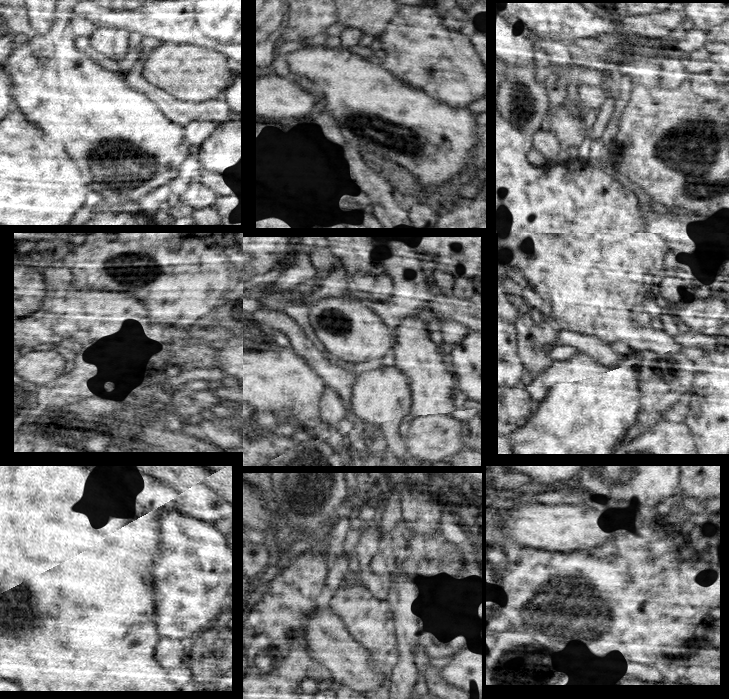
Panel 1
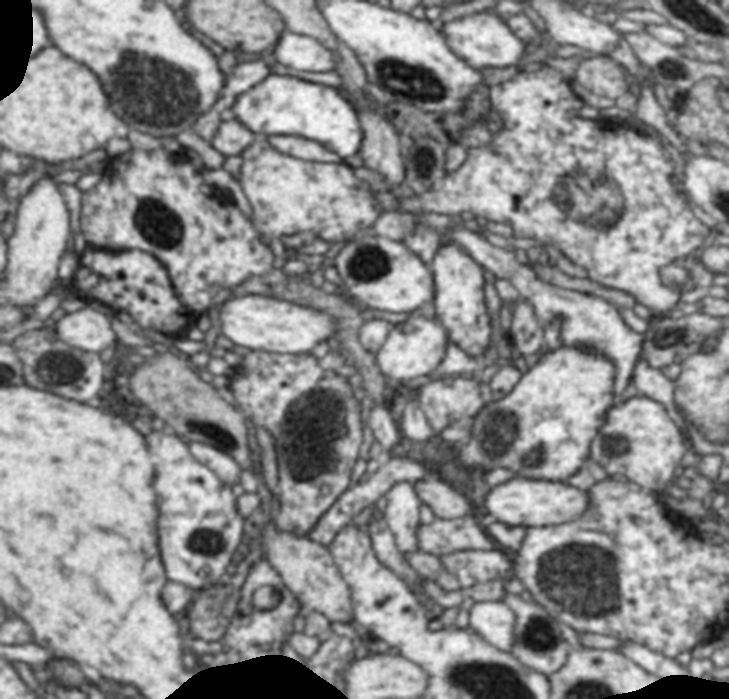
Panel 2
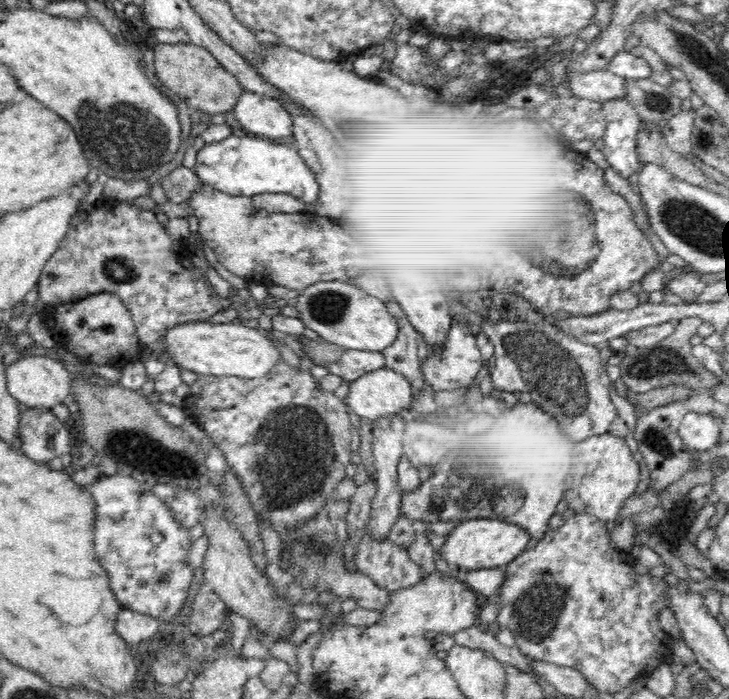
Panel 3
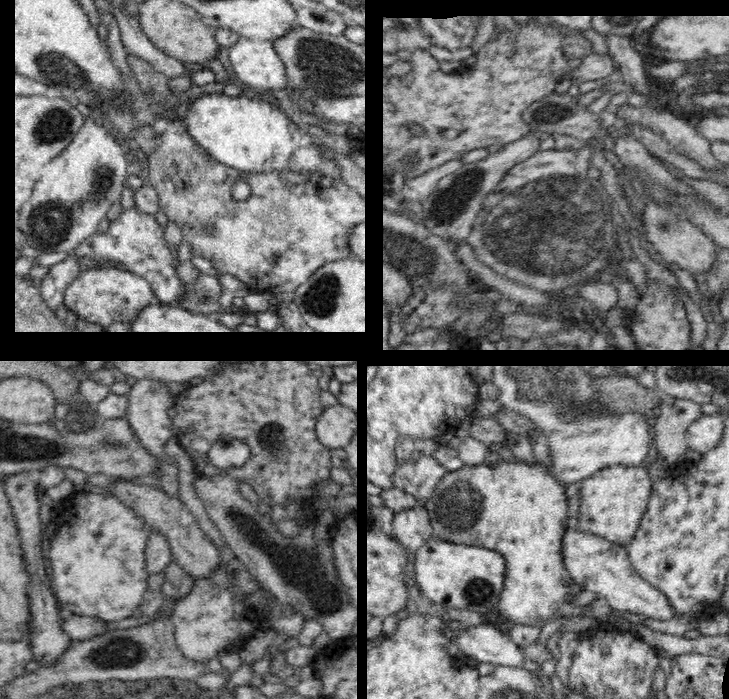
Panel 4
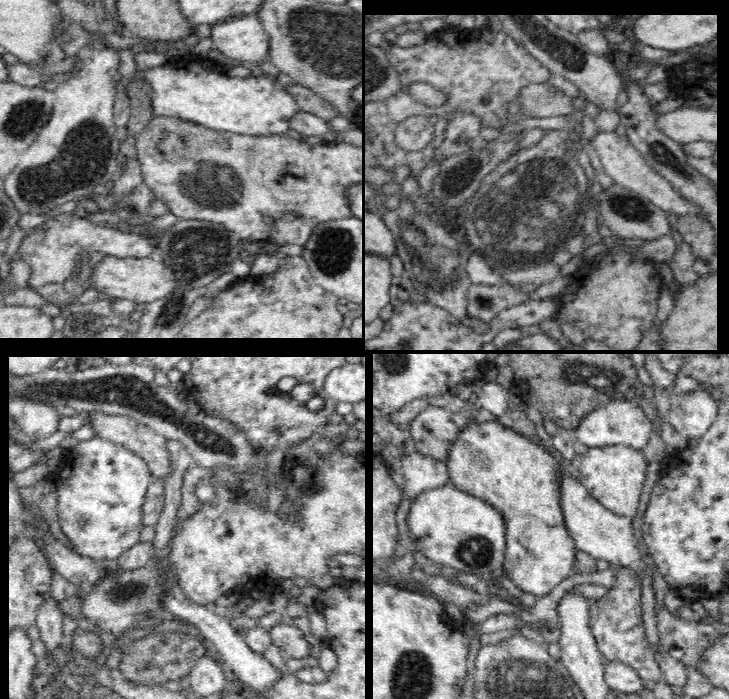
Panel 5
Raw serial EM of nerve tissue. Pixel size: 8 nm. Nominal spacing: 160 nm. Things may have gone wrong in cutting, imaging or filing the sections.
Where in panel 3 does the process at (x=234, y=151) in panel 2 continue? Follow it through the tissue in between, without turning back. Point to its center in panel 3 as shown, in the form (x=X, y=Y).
(x=180, y=186)

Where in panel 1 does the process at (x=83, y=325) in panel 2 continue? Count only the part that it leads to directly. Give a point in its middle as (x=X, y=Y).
(x=43, y=366)

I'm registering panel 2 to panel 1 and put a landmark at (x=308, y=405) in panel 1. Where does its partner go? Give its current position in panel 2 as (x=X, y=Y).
(x=351, y=352)

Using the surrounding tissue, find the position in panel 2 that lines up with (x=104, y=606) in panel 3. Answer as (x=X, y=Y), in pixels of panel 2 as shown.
(x=132, y=565)

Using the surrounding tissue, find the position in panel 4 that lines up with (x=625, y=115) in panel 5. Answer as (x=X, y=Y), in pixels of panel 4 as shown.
(x=633, y=124)

